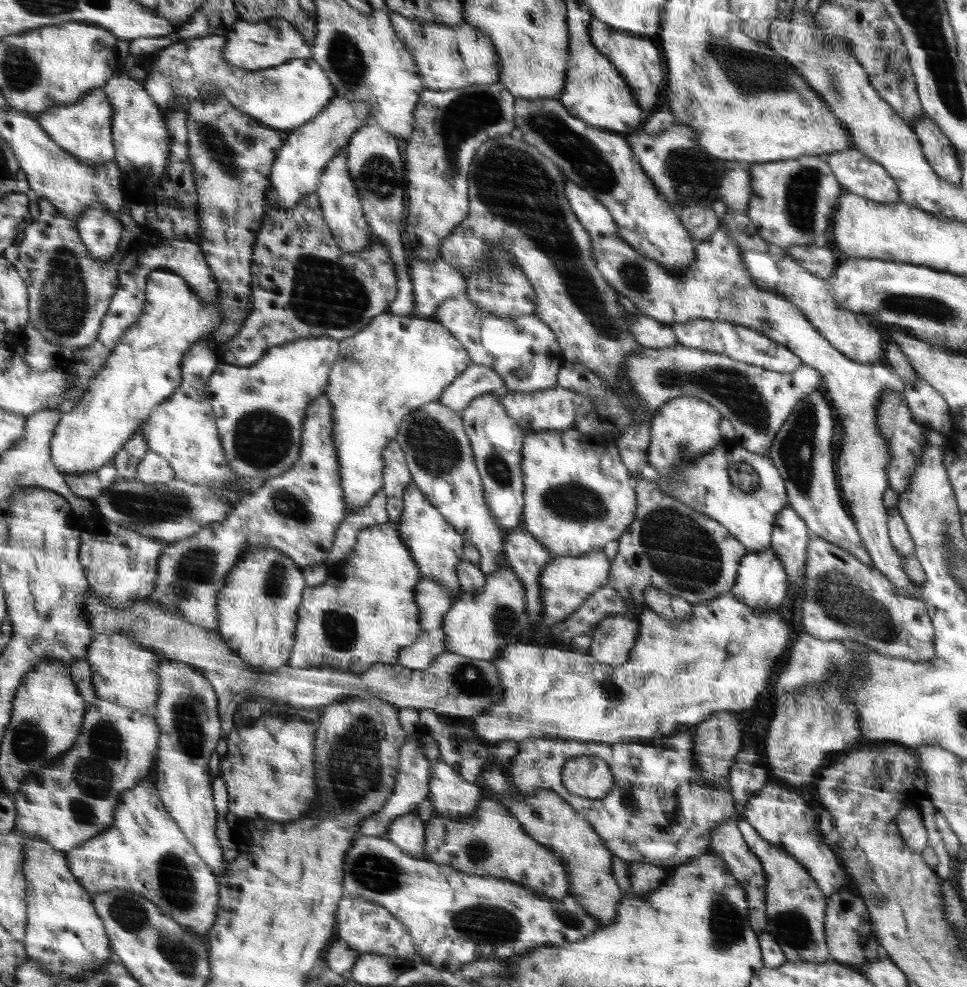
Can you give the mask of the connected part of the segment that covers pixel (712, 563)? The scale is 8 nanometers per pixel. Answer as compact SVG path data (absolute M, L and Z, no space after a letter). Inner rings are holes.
M642 474L636 475L636 493L639 494L636 524L632 524L632 528L628 528L628 532L624 531L622 538L617 540L618 551L611 563L610 578L579 607L578 611L550 627L551 645L554 647L569 646L572 638L580 634L591 636L596 626L610 615L634 615L640 618L647 606L644 602L644 591L648 587L683 598L692 605L703 605L713 602L720 595L730 593L738 582L739 568L746 557L747 547L737 537L732 536L720 521L696 512L674 497L668 497L659 488L658 481L649 480Z

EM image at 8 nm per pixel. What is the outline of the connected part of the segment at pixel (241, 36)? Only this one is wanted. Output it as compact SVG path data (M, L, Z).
M270 18L257 24L241 20L235 29L227 34L228 43L224 46L224 58L230 64L248 70L264 70L264 68L279 67L280 64L290 63L291 60L311 58L311 45L290 21L282 18Z

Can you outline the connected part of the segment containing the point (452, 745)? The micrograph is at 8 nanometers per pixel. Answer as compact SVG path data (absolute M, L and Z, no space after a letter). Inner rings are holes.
M428 708L420 709L418 714L420 725L428 728L428 732L432 732L432 736L436 738L437 750L440 751L442 759L447 761L452 768L455 768L464 780L474 783L478 775L483 772L484 762L498 760L498 762L508 765L508 762L512 762L512 757L518 753L518 744L515 741L503 740L500 742L500 746L496 746L496 748L484 748L473 729L442 723L438 717L439 714Z

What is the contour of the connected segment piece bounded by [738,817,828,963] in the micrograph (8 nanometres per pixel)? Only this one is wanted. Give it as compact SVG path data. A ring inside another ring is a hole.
M739 818L739 830L743 839L751 847L751 851L763 863L764 872L767 873L767 918L768 932L788 961L808 961L823 963L828 961L827 940L824 940L824 910L826 896L819 888L819 883L803 864L796 860L791 853L783 848L764 840L756 829L744 818Z

